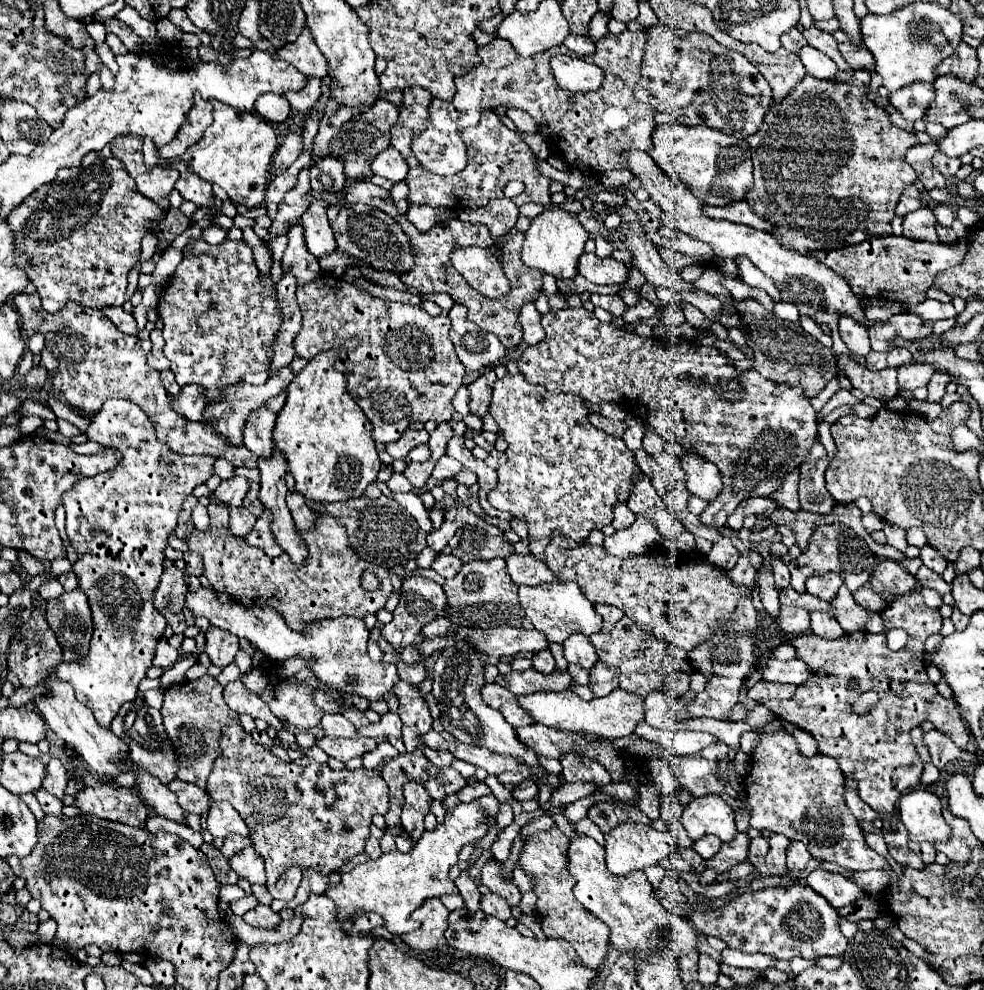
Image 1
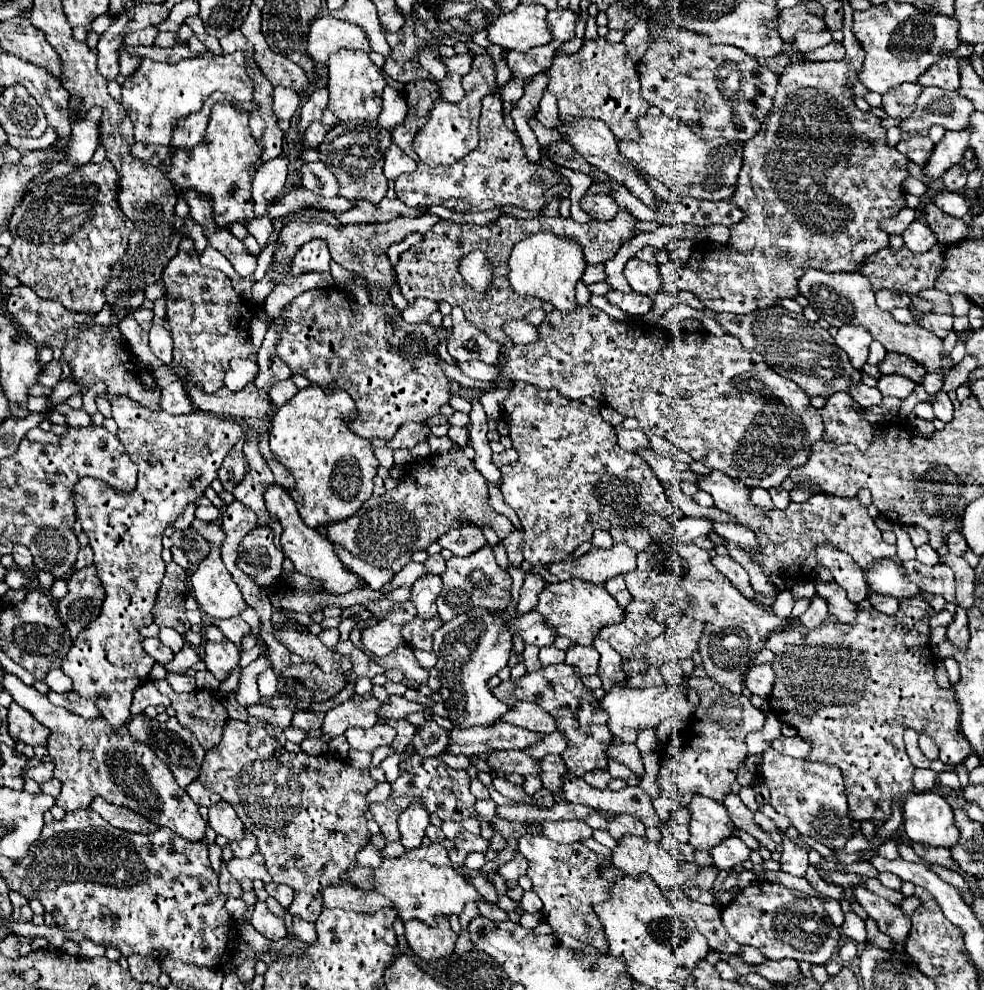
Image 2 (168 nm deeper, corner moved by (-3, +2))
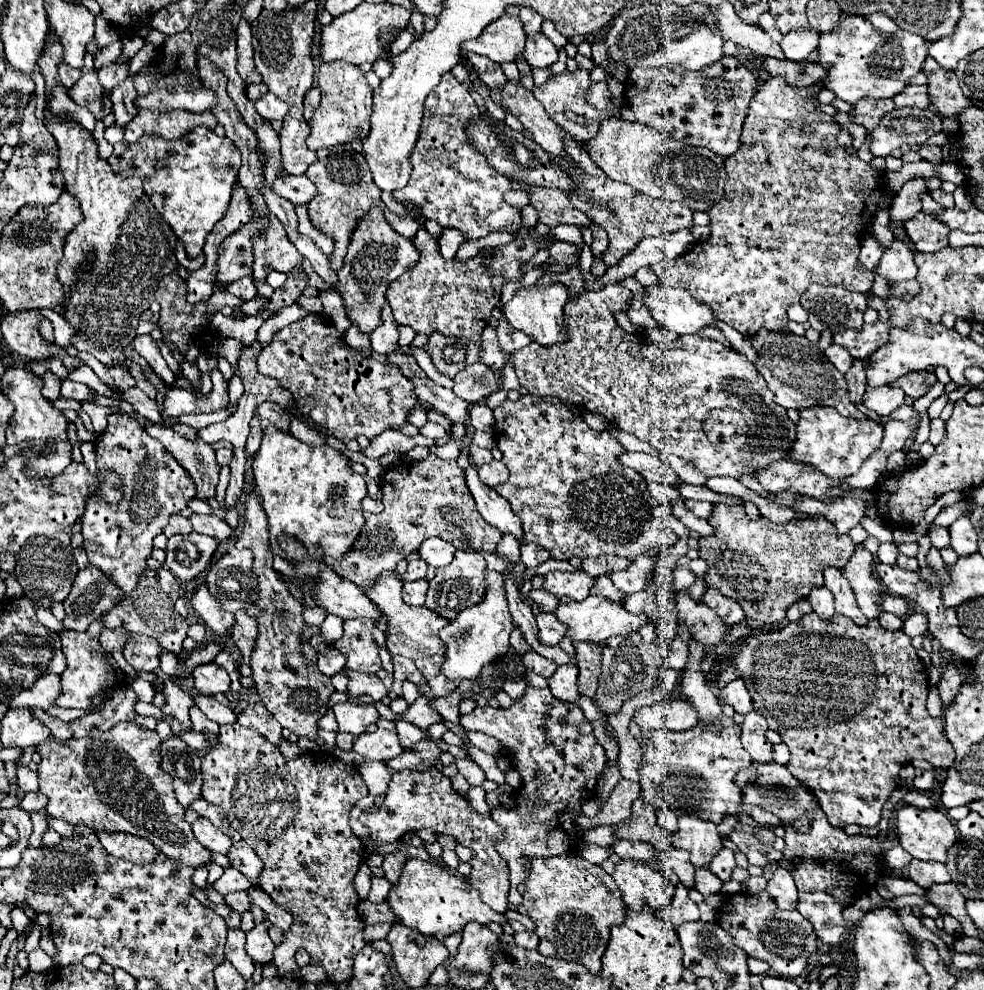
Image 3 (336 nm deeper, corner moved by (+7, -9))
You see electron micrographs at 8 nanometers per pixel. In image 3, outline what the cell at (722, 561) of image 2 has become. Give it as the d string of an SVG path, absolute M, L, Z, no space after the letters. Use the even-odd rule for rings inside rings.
M707 588L705 596L703 596L703 602L707 606L711 606L713 610L717 610L717 614L725 622L725 626L735 626L735 624L741 624L745 620L745 614L743 614L741 606L737 602L721 596L715 588Z

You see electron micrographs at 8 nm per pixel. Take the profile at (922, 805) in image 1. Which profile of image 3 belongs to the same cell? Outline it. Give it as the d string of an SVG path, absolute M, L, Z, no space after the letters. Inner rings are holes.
M901 806L897 810L901 846L917 860L947 860L947 850L957 840L953 822L941 810Z

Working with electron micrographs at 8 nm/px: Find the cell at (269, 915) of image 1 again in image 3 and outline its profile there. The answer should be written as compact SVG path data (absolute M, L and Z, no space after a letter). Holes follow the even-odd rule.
M257 924L251 932L247 932L245 950L253 958L253 962L257 962L257 964L269 964L273 960L275 944L271 942L267 928L263 924Z

